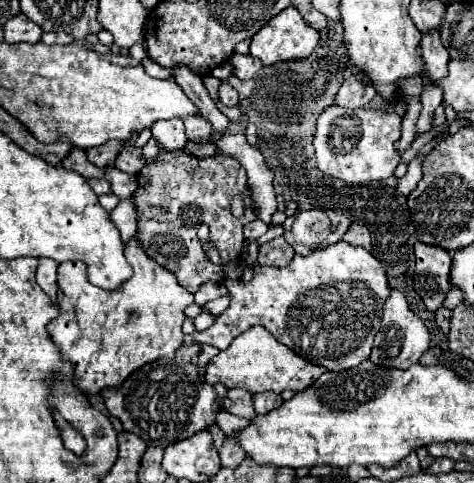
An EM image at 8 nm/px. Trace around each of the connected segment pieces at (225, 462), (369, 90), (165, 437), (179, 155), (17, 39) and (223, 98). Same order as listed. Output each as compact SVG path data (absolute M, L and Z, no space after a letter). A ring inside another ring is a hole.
M225 441L221 447L221 465L223 467L239 467L241 461L245 459L245 453L241 453L241 449L237 449L237 445L233 445L233 441Z
M347 73L343 85L339 87L337 95L335 95L335 103L347 109L359 109L365 107L373 97L377 95L377 91L371 85L365 85L357 73Z
M207 343L181 345L173 359L159 359L133 371L119 387L107 387L101 397L107 411L121 419L123 429L141 437L147 445L167 447L179 439L191 437L197 431L215 423L215 413L221 409L221 391L203 379L205 365L219 349Z
M165 151L157 155L157 159L147 161L145 169L137 175L137 183L139 187L133 195L137 205L137 239L141 241L145 253L149 253L149 257L165 269L171 269L181 285L191 293L207 281L223 283L225 265L243 255L245 223L257 219L257 211L247 193L243 167L233 157L225 155L199 159L187 151ZM235 197L243 197L243 217L235 217L231 213ZM203 223L209 225L209 241L217 245L221 263L211 263L201 239L197 237L197 229Z
M19 13L15 17L11 17L5 25L5 41L7 43L21 43L21 41L27 41L27 43L37 43L41 41L41 27L33 21L29 21L29 17L25 17L25 13Z
M221 83L219 87L219 101L227 107L239 107L239 97L237 97L237 91L229 85L229 83Z

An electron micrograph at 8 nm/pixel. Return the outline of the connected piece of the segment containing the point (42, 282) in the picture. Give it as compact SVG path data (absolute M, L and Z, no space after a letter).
M39 257L39 267L37 267L37 283L39 287L51 297L51 301L57 299L57 261Z

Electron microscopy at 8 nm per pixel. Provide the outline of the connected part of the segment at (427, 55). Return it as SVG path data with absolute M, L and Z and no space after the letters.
M429 29L427 33L423 33L421 43L419 43L419 51L421 51L421 59L425 63L425 77L429 77L433 81L445 77L449 53L443 47L437 29Z

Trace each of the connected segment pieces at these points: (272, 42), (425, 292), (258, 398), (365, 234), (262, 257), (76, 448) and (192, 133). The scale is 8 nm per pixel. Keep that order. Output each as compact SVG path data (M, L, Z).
M283 9L277 17L269 19L253 37L251 37L251 55L259 57L263 65L273 65L277 61L291 61L291 59L301 59L309 57L319 43L319 31L307 25L303 15L295 9Z
M415 243L415 257L415 291L423 299L425 307L435 313L443 305L445 295L451 289L453 259L449 251L427 243Z
M269 391L269 393L255 393L253 395L253 407L255 407L255 413L267 413L271 409L277 409L279 405L283 403L281 395Z
M351 223L351 227L347 229L347 233L343 235L343 241L353 243L353 245L361 245L367 251L371 251L371 237L369 237L369 229L365 225L359 223Z
M277 237L277 239L261 245L257 263L259 265L287 265L293 259L293 255L295 255L295 251L291 249L291 245L283 237Z
M57 417L57 425L61 425L61 435L63 435L63 441L65 441L65 447L73 453L83 453L85 451L85 441L83 437L75 431L75 429L69 429L69 425L65 425L61 421L61 417Z
M193 115L193 117L185 117L185 131L187 131L187 139L189 141L197 141L197 143L207 143L207 137L213 133L211 125L201 117L201 115Z

